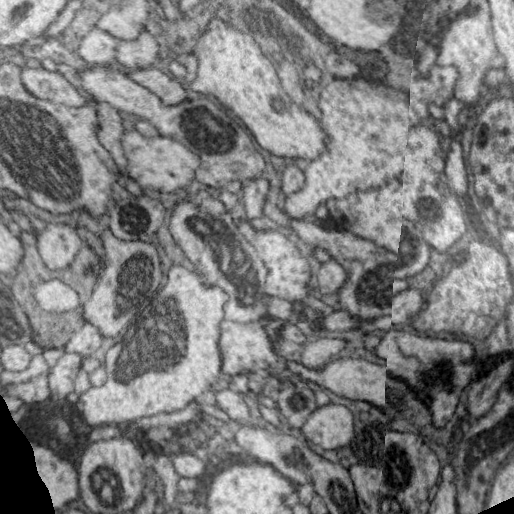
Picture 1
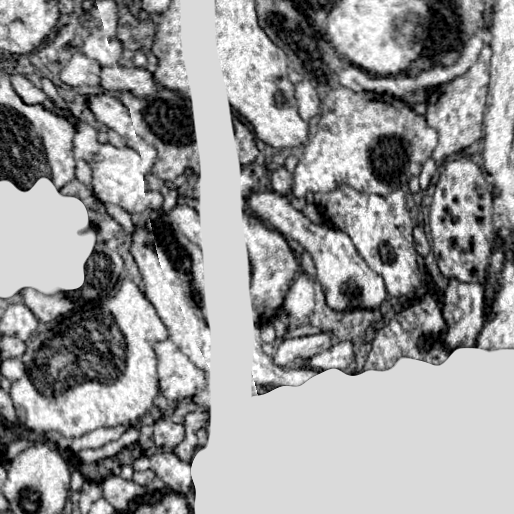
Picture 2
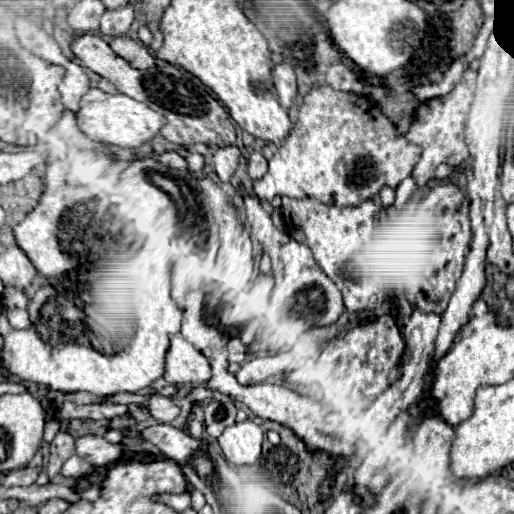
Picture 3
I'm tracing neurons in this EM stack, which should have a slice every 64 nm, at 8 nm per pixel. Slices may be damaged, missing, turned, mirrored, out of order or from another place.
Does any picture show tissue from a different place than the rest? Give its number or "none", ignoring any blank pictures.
none

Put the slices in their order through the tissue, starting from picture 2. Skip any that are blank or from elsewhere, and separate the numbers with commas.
2, 3, 1

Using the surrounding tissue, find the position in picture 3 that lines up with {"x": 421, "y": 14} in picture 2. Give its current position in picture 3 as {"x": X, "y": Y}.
{"x": 417, "y": 21}

